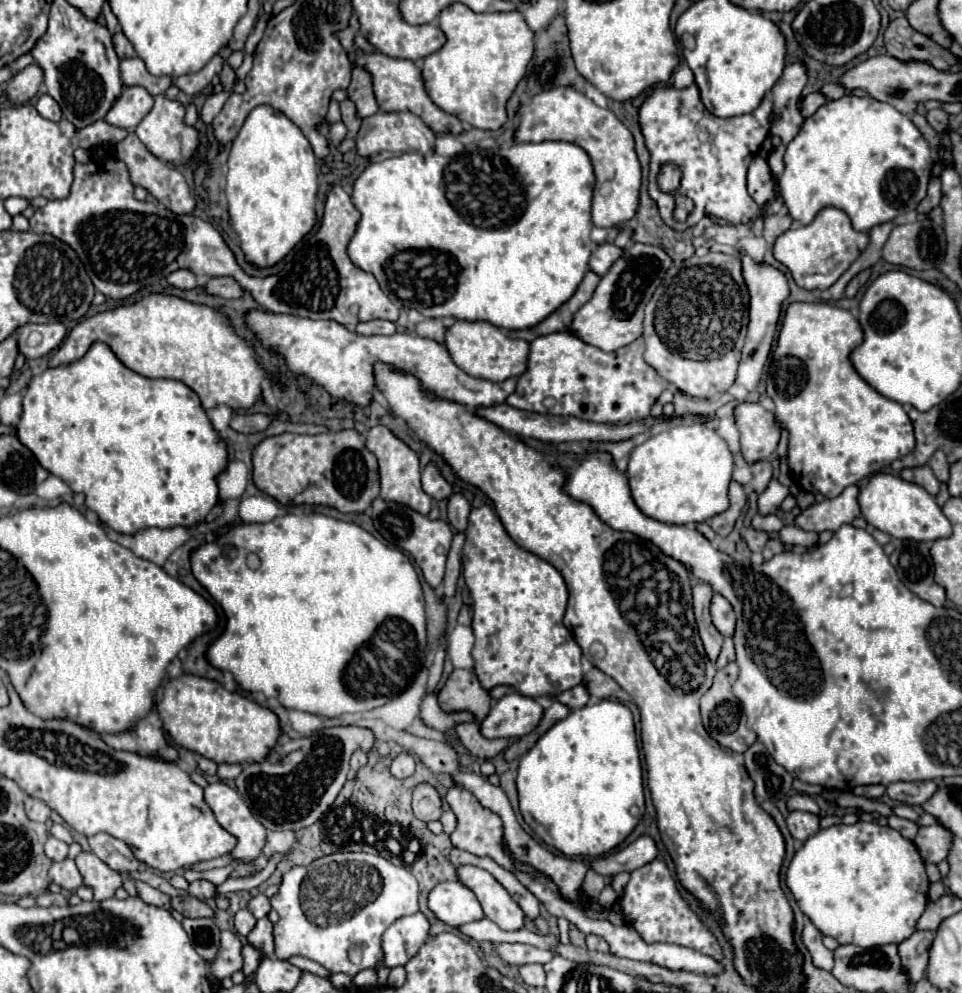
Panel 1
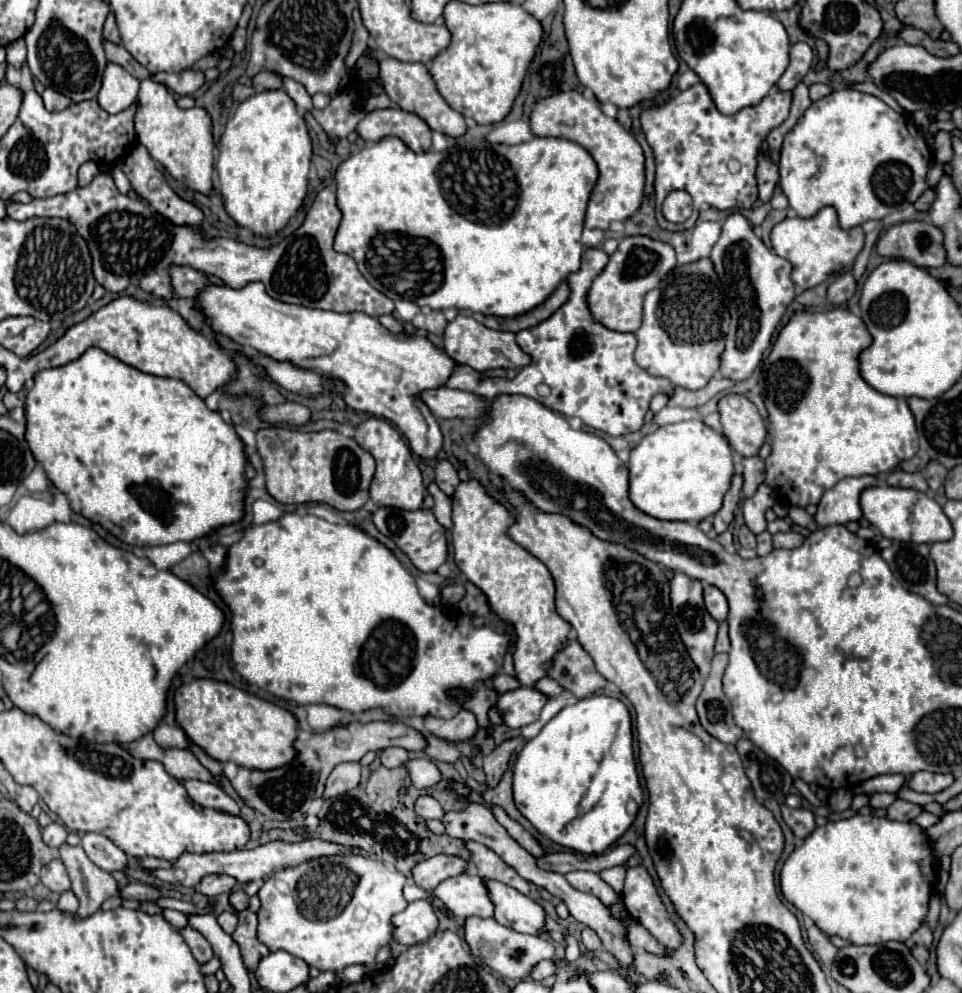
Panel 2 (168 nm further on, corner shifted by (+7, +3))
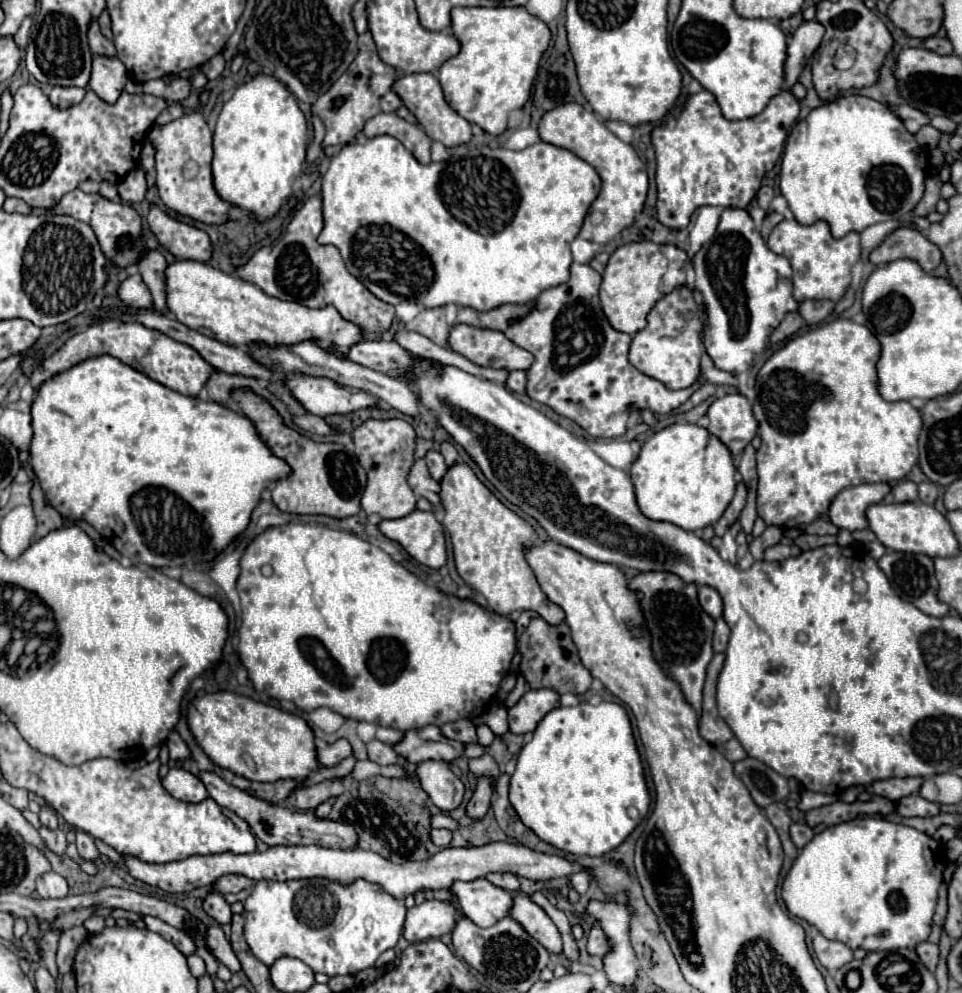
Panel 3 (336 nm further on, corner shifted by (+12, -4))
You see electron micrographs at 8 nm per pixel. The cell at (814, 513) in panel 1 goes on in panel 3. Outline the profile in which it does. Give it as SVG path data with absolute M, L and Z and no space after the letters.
M868 483L844 489L830 505L830 521L836 527L848 531L866 529L866 509L874 503L880 503L890 493L890 489L892 487L888 483Z

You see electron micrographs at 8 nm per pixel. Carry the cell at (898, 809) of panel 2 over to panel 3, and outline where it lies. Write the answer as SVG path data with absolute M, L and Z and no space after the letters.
M918 793L908 795L898 801L896 813L902 817L932 817L940 813L940 805L922 799Z

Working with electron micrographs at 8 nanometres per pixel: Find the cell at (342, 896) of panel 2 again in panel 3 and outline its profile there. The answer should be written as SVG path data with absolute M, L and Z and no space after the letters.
M296 879L296 881L256 881L252 893L244 901L244 937L266 967L280 957L296 957L308 963L316 973L356 975L368 969L376 959L398 943L406 907L404 901L380 891L362 879L340 887L328 879Z

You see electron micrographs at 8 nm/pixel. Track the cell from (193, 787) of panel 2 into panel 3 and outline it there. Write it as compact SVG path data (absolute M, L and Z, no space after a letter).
M172 767L166 777L162 777L162 787L176 799L188 801L188 803L198 803L200 799L206 799L206 787L204 783L190 771L186 769L176 769Z

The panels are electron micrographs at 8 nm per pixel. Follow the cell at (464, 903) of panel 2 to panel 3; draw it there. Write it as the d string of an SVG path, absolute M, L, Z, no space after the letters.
M480 877L474 881L456 881L452 893L458 897L462 913L472 919L478 927L492 927L496 921L510 915L512 893L492 885L488 879Z

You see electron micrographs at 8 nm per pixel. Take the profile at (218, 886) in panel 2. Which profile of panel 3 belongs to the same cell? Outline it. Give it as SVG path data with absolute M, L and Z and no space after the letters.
M232 873L232 875L224 875L222 879L218 879L218 881L214 883L212 891L218 891L218 893L226 895L226 893L238 893L238 891L242 891L242 889L248 889L250 885L252 885L252 879L248 879L246 875L236 875L236 873Z

